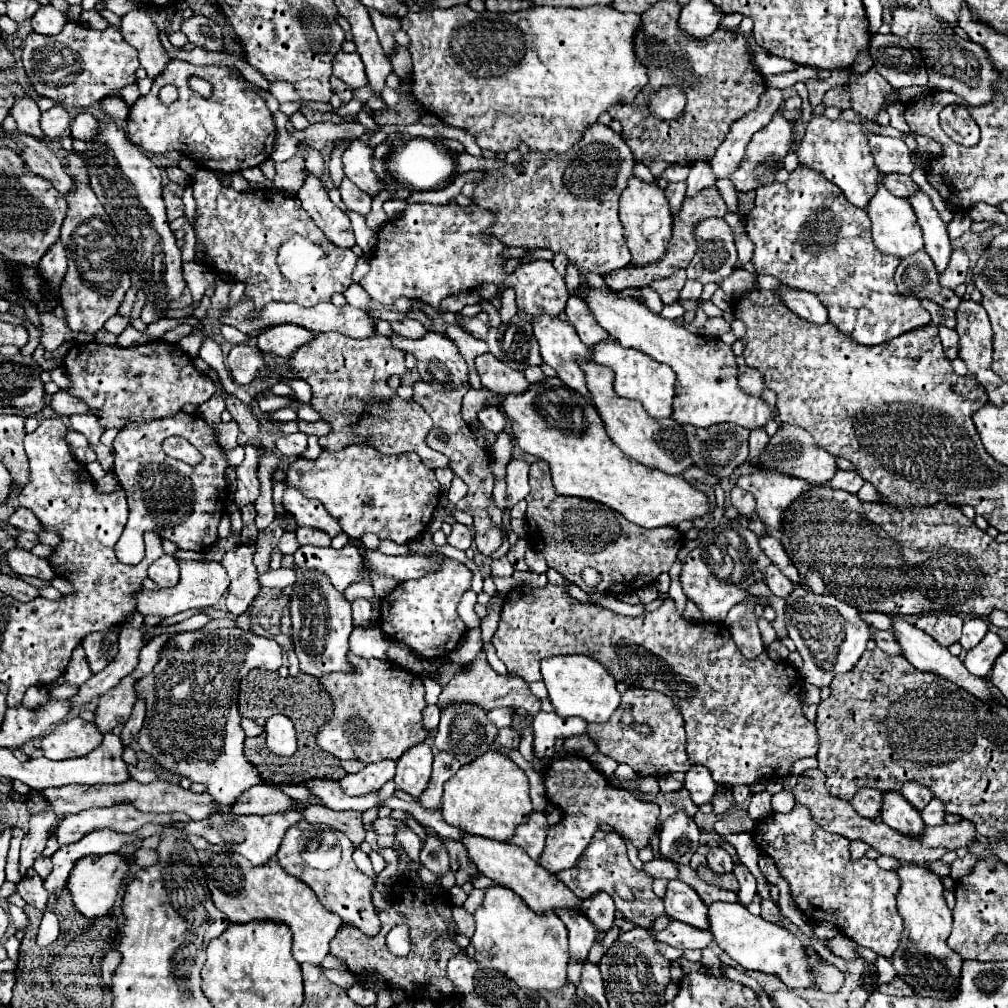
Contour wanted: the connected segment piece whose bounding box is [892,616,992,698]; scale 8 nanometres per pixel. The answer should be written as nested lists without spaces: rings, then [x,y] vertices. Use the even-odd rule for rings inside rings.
[[[892,616],[892,634],[894,634],[894,640],[898,642],[898,646],[900,646],[900,650],[902,650],[902,656],[904,656],[916,670],[938,674],[938,676],[942,676],[944,680],[950,680],[950,682],[954,682],[956,686],[968,690],[968,692],[974,694],[976,698],[992,698],[992,694],[990,694],[990,690],[988,690],[988,680],[984,680],[984,678],[974,678],[974,676],[966,670],[966,666],[960,662],[958,656],[952,656],[952,654],[948,652],[948,648],[938,646],[938,644],[934,642],[934,638],[930,638],[926,632],[918,630],[914,624],[908,624],[906,620]]]

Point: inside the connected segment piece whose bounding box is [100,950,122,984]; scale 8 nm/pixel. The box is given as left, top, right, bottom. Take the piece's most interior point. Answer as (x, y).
(110, 961)

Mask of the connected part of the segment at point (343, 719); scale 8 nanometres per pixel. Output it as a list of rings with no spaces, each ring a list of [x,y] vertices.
[[[356,660],[354,672],[324,674],[318,678],[332,700],[332,716],[320,726],[316,742],[322,750],[340,760],[360,760],[372,764],[384,758],[398,760],[406,750],[424,742],[430,732],[422,724],[424,686],[420,676],[396,664],[380,660]]]

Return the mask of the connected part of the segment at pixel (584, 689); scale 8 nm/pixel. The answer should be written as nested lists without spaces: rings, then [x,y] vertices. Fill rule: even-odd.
[[[550,656],[542,660],[542,680],[556,714],[562,718],[580,716],[586,722],[608,722],[620,704],[616,680],[610,676],[604,664],[588,656]]]

